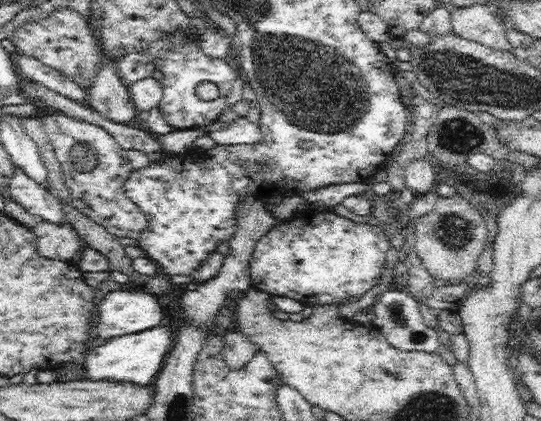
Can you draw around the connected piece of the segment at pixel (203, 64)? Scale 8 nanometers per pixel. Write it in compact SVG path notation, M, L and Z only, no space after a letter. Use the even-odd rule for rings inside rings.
M174 34L170 36L162 36L155 39L155 42L142 50L146 57L155 59L154 65L156 73L154 77L160 77L162 83L163 96L160 103L160 110L166 121L173 129L192 129L202 128L210 125L213 121L218 120L218 117L226 109L226 97L230 93L233 83L242 76L232 70L230 63L227 63L224 58L210 58L198 48L196 40L192 40L187 44L174 44ZM204 81L212 81L216 83L220 89L220 97L214 101L202 101L196 95L196 87Z

